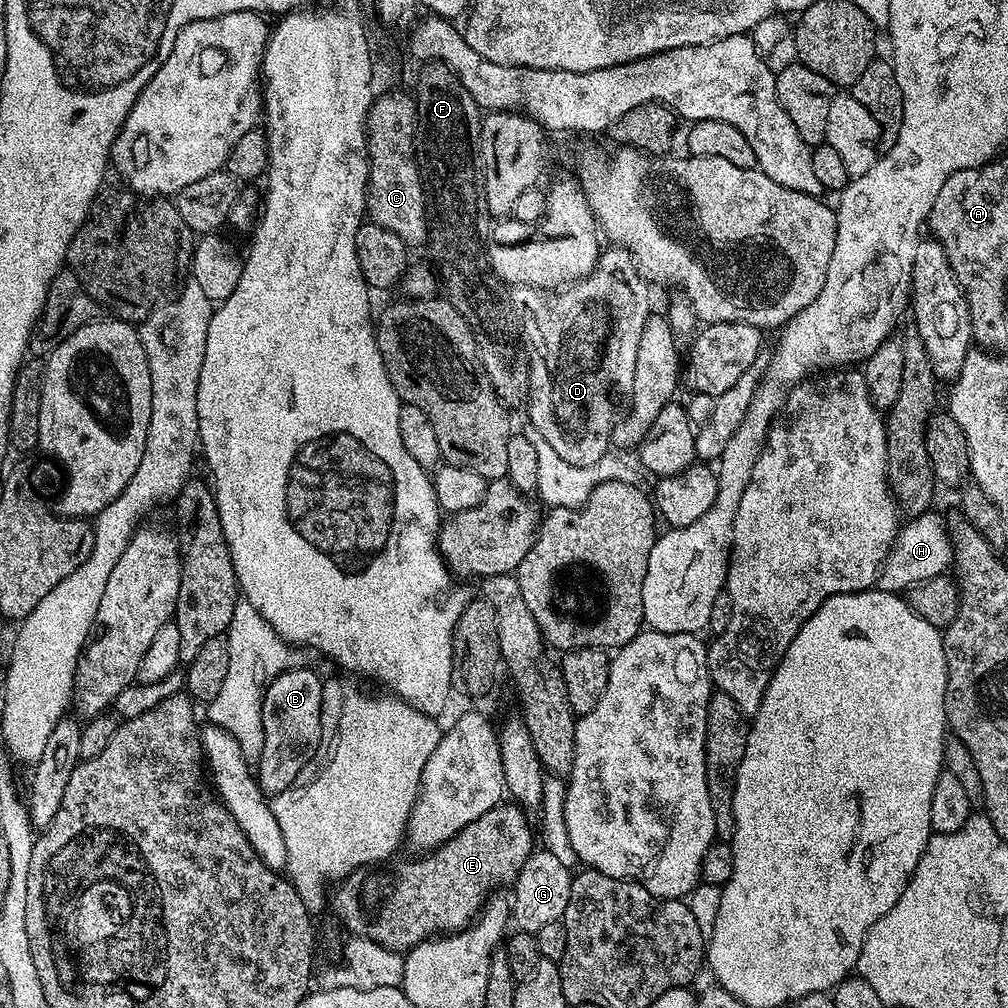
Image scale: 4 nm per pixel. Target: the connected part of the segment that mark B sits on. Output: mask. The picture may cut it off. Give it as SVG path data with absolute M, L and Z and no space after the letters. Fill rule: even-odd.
M310 668L287 669L287 671L269 682L264 692L264 700L261 702L262 730L265 731L265 745L262 746L259 763L254 768L256 783L260 785L260 789L265 796L269 798L277 796L279 792L294 784L298 774L311 762L312 756L318 750L318 742L322 734L320 707L322 706L323 685L324 680L322 677L314 674Z

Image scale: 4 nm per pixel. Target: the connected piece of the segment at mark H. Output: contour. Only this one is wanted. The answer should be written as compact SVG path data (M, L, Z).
M936 510L911 517L896 533L896 540L880 567L875 587L882 592L907 593L918 582L926 582L935 576L943 576L952 568L952 534L949 521L943 520Z

